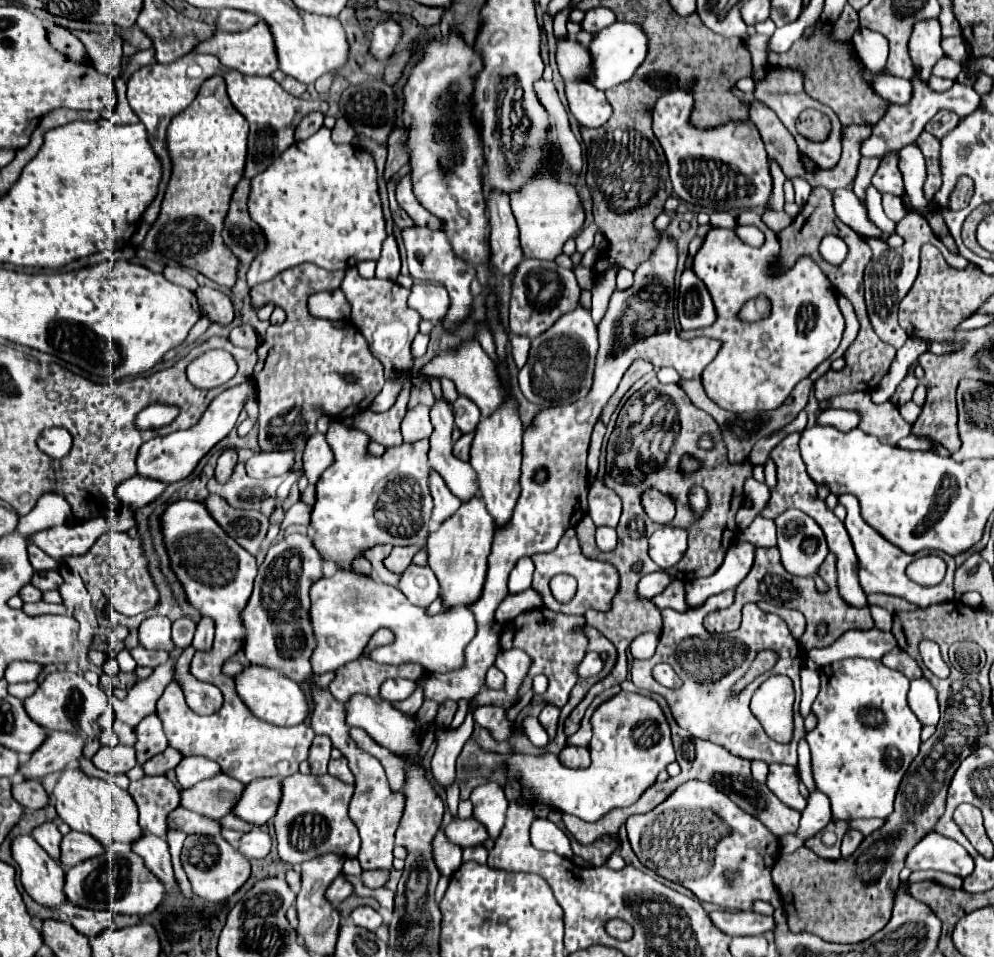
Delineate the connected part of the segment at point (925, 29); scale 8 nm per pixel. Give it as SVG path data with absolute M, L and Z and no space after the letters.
M938 18L917 21L909 40L909 55L913 63L921 69L920 77L928 81L931 70L939 59L943 59L941 49L941 25Z

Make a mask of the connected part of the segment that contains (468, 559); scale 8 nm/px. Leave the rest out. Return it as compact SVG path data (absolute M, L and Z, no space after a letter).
M475 495L473 499L461 503L459 511L445 519L439 529L427 537L425 547L429 555L429 567L439 579L443 607L469 605L479 599L479 591L483 589L483 579L487 571L487 555L493 541L493 529L495 521L491 513L481 503L481 497Z

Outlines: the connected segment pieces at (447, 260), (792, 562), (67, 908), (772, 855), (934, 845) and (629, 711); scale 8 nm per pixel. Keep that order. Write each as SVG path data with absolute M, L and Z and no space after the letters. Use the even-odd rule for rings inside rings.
M407 227L407 229L401 229L401 239L407 251L407 265L409 265L411 277L415 281L431 281L431 283L441 283L443 287L447 287L447 293L451 297L451 307L445 319L445 327L451 329L457 321L469 317L471 301L473 301L469 285L475 279L475 269L463 263L461 259L455 259L443 231L431 231L427 227Z
M799 509L785 511L783 515L779 515L779 519L775 519L775 523L777 523L777 547L781 551L781 563L785 571L797 577L813 577L815 581L819 581L817 575L819 567L829 553L821 527L809 515L803 515L803 511Z
M71 903L61 905L61 911L67 915L69 923L87 939L99 935L105 929L119 929L127 925L139 923L137 915L119 915L111 911L91 911L91 909L81 909Z
M687 781L679 785L669 795L669 799L663 801L653 811L645 815L633 815L633 819L627 821L627 835L635 855L645 867L659 873L659 863L661 863L661 873L659 873L661 877L687 887L701 901L709 901L731 911L749 911L755 899L763 899L773 907L783 905L781 895L771 881L771 869L779 853L779 839L773 837L771 831L767 831L767 827L759 823L759 819L741 811L733 801L727 799L727 795L723 795L709 783ZM729 871L737 871L737 877L729 879L727 877Z
M931 831L909 851L905 867L933 869L957 877L967 877L973 871L973 859L959 843L939 835L937 831Z
M617 693L613 699L605 701L591 717L593 725L593 739L589 743L591 751L591 767L587 769L567 769L559 763L557 755L545 751L539 755L525 755L525 753L511 753L505 759L505 769L507 769L507 783L505 783L505 797L509 803L525 805L529 803L531 807L535 805L545 805L553 811L569 813L575 815L587 823L599 821L603 815L607 815L613 809L621 809L633 805L645 792L647 787L651 787L657 779L657 775L671 763L675 761L675 751L671 745L671 731L669 723L659 707L657 701L651 697L639 695L639 693Z

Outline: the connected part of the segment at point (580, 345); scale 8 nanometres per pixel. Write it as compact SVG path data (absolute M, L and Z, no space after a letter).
M577 305L573 311L561 315L553 327L531 341L531 351L525 367L519 371L519 387L523 395L541 407L567 405L583 399L591 387L591 371L597 351L597 329L591 311Z

